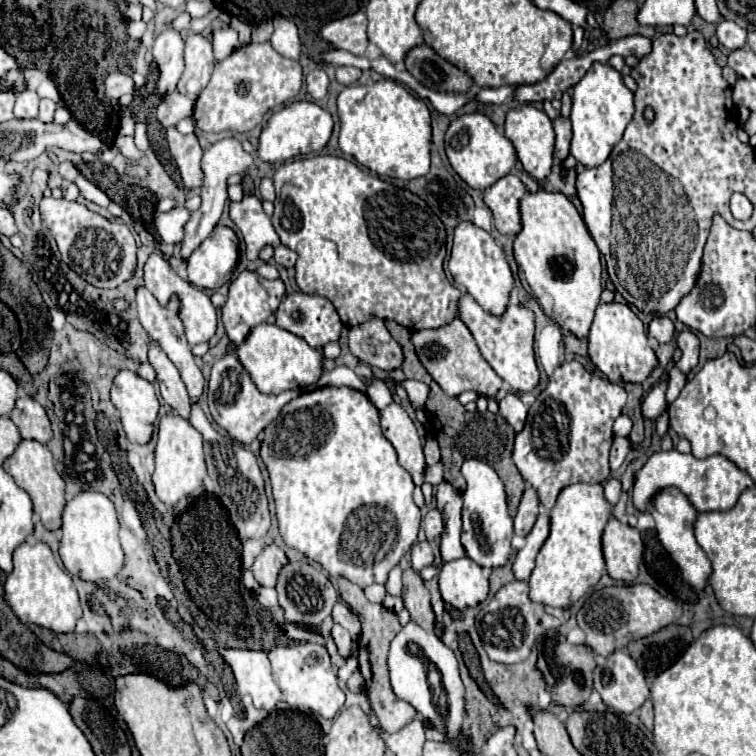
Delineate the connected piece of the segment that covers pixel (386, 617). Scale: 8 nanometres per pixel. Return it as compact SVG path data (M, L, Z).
M344 576L338 578L338 590L340 590L340 596L342 600L358 614L360 622L362 622L362 634L358 638L358 648L360 648L360 654L358 654L358 662L360 662L360 672L362 672L362 678L366 682L366 696L370 700L370 708L372 712L376 714L378 722L380 722L380 728L388 734L400 730L402 726L406 726L414 716L416 716L416 710L404 702L404 700L398 700L394 694L392 694L392 688L388 686L388 668L386 668L386 656L388 656L388 646L392 642L392 638L402 630L402 626L398 624L398 618L394 612L386 610L382 604L372 604L366 600L362 588L358 588L356 584L348 582Z

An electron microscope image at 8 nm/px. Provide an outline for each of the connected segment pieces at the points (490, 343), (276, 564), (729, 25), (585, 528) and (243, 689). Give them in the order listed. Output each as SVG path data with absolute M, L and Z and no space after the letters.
M462 294L458 300L460 320L472 332L484 360L494 368L494 372L510 384L512 390L530 392L538 386L540 372L534 358L534 314L522 304L508 304L502 316L488 314L470 294Z
M268 544L262 550L262 554L254 560L250 570L254 578L260 582L260 586L274 586L276 574L280 572L280 566L284 566L284 562L288 562L286 554L276 544Z
M722 20L716 28L716 36L718 36L720 46L730 50L730 52L736 50L736 48L742 48L746 44L746 30L740 28L732 20Z
M572 484L562 488L550 512L550 536L540 548L536 568L530 576L530 598L554 608L568 608L600 580L604 556L600 536L610 518L610 504L600 484Z
M224 648L220 654L234 672L238 694L248 694L254 706L276 706L280 702L280 688L272 680L266 652Z

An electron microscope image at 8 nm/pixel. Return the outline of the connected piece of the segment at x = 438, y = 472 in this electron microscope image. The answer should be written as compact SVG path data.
M438 462L438 464L434 464L434 466L428 468L428 472L426 472L426 482L430 482L430 484L434 486L434 484L440 484L442 480L444 480L444 464Z

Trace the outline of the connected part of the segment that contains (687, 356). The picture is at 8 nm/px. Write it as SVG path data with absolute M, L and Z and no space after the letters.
M684 330L676 336L676 342L678 342L678 348L682 350L682 358L676 362L676 366L682 372L690 372L698 364L698 338L694 332Z

